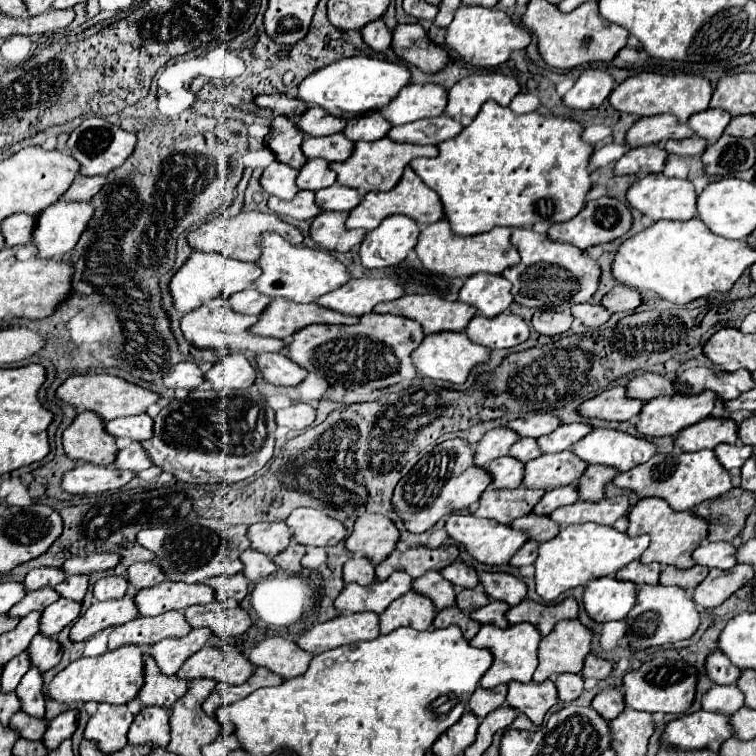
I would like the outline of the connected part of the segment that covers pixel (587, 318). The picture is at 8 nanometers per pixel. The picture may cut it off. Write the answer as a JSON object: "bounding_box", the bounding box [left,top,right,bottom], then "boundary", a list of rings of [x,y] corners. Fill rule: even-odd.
{"bounding_box":[572,303,610,327],"boundary":[[[578,303],[572,307],[572,315],[580,319],[588,327],[600,327],[610,319],[610,311],[602,305],[592,305],[592,303]]]}

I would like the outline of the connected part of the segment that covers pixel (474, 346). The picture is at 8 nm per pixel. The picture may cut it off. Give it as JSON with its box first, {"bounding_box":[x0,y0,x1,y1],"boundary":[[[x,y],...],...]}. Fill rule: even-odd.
{"bounding_box":[412,333,490,383],"boundary":[[[438,333],[438,335],[428,335],[422,345],[412,353],[412,361],[416,371],[420,371],[424,377],[430,379],[442,379],[442,381],[450,381],[450,383],[464,383],[470,375],[470,371],[480,365],[480,363],[488,363],[490,359],[490,351],[474,341],[468,339],[466,333]]]}

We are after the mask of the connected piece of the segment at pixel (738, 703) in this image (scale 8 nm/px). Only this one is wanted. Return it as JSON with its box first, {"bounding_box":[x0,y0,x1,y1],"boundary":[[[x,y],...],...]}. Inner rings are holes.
{"bounding_box":[702,685,744,715],"boundary":[[[714,685],[702,697],[702,709],[706,711],[734,715],[734,711],[738,711],[740,707],[744,707],[744,695],[736,685]]]}

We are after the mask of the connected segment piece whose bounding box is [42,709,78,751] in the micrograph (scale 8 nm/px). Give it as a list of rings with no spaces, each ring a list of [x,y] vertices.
[[[74,709],[72,711],[64,711],[64,713],[60,713],[56,719],[52,719],[48,723],[48,729],[46,729],[44,737],[42,737],[42,743],[44,743],[44,747],[48,751],[56,749],[62,741],[72,737],[72,733],[76,731],[76,715],[78,713]]]

